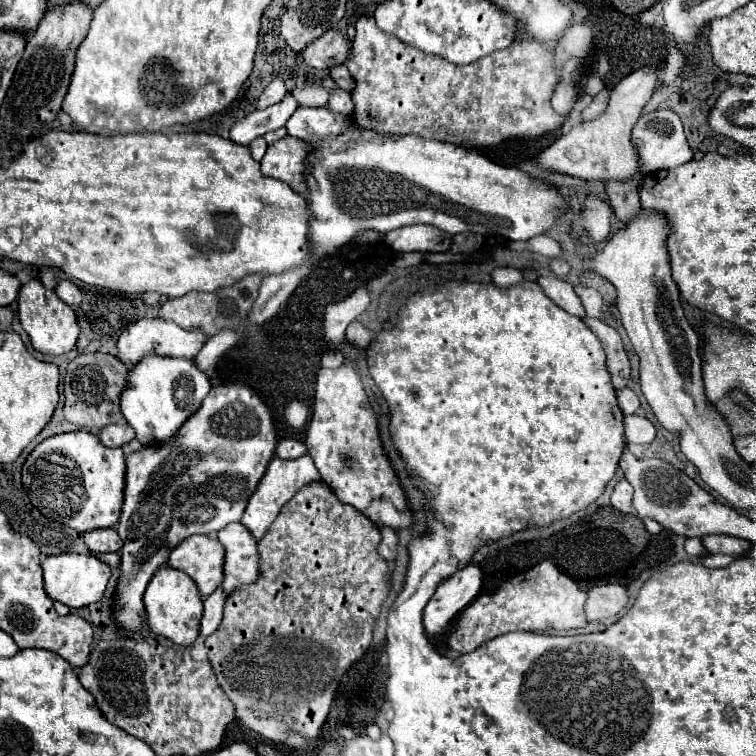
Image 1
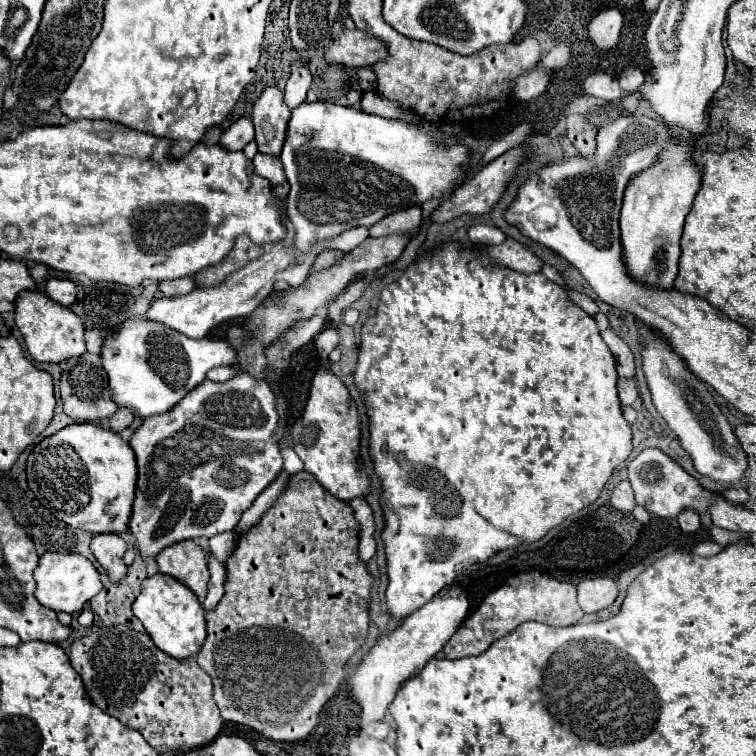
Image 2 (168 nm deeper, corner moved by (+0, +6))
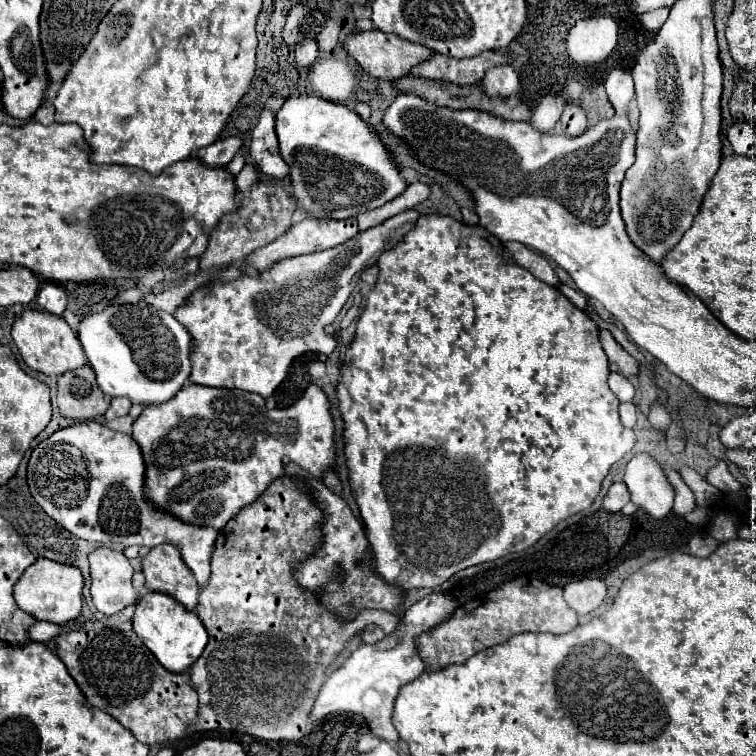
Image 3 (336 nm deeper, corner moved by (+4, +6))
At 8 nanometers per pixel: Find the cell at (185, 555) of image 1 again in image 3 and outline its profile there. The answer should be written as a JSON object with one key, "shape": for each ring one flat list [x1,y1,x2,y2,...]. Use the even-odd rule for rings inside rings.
{"shape":[[154,546,142,560,142,572,150,592,168,594,190,612,196,608,200,588,190,568,182,564,176,546]]}

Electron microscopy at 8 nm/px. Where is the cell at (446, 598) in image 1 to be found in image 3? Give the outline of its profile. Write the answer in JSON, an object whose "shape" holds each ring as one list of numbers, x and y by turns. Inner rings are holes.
{"shape":[[432,592,424,600,416,602,406,610,402,616,402,624,392,636,386,636,382,642,376,642,374,646,362,644,358,650,350,654,350,658,328,678,324,680,322,688,316,694,316,702,310,712,310,720,318,722,326,714,332,712,350,712,350,714,362,714,370,726,372,732,376,732,380,738,388,742,398,742,400,736,396,728,392,728,392,706,394,698,400,690,400,686,416,680,424,672,424,664,416,654,414,638,420,632,428,632,432,626,444,622,448,614,456,610,456,600,450,594,444,592]]}

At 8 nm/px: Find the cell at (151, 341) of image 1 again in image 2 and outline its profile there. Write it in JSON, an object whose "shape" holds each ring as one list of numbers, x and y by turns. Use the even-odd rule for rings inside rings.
{"shape":[[352,228,344,234,340,234,336,240,328,242,328,244,316,244,316,248,308,254,308,256,296,256,296,252,292,252,292,242,284,242,284,244,276,244,270,246,272,250,264,252,258,260,248,262,248,268,242,268,240,272,234,272,226,284,220,284,220,288,206,288,206,290,192,290,186,296,176,296,176,298,160,298,156,300,148,312,146,312,146,320,150,322,160,322,176,332,182,332,188,338,194,340,202,340,206,338,212,328,220,326,226,320,234,320,234,318,246,318,250,316,272,292,274,292,274,282,276,280,286,280,290,286,300,286,308,272,310,266,316,258,316,254,320,254,326,248,334,248,334,250,342,250,342,252,350,252,354,248,358,248,364,240,368,238,368,228]]}

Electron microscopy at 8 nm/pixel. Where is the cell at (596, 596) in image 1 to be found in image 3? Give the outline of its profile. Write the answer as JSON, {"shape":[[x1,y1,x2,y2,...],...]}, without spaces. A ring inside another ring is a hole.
{"shape":[[598,578,576,580,564,588,564,600,578,614,590,614,604,602,604,598,606,598,606,584]]}

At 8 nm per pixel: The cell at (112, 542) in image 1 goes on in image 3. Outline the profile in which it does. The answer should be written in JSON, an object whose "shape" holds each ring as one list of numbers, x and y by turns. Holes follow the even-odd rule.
{"shape":[[98,548,88,556,88,560,92,576,90,594,98,612,112,616,138,602,132,582,134,570,122,552]]}

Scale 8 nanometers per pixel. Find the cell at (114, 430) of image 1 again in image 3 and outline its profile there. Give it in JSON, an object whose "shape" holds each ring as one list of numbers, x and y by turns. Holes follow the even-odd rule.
{"shape":[[122,396,122,398,114,398,104,416,106,416,106,420,114,420,114,418,118,418,118,416,128,414,130,406,132,406,132,402,130,402,128,398,124,398,124,396]]}

